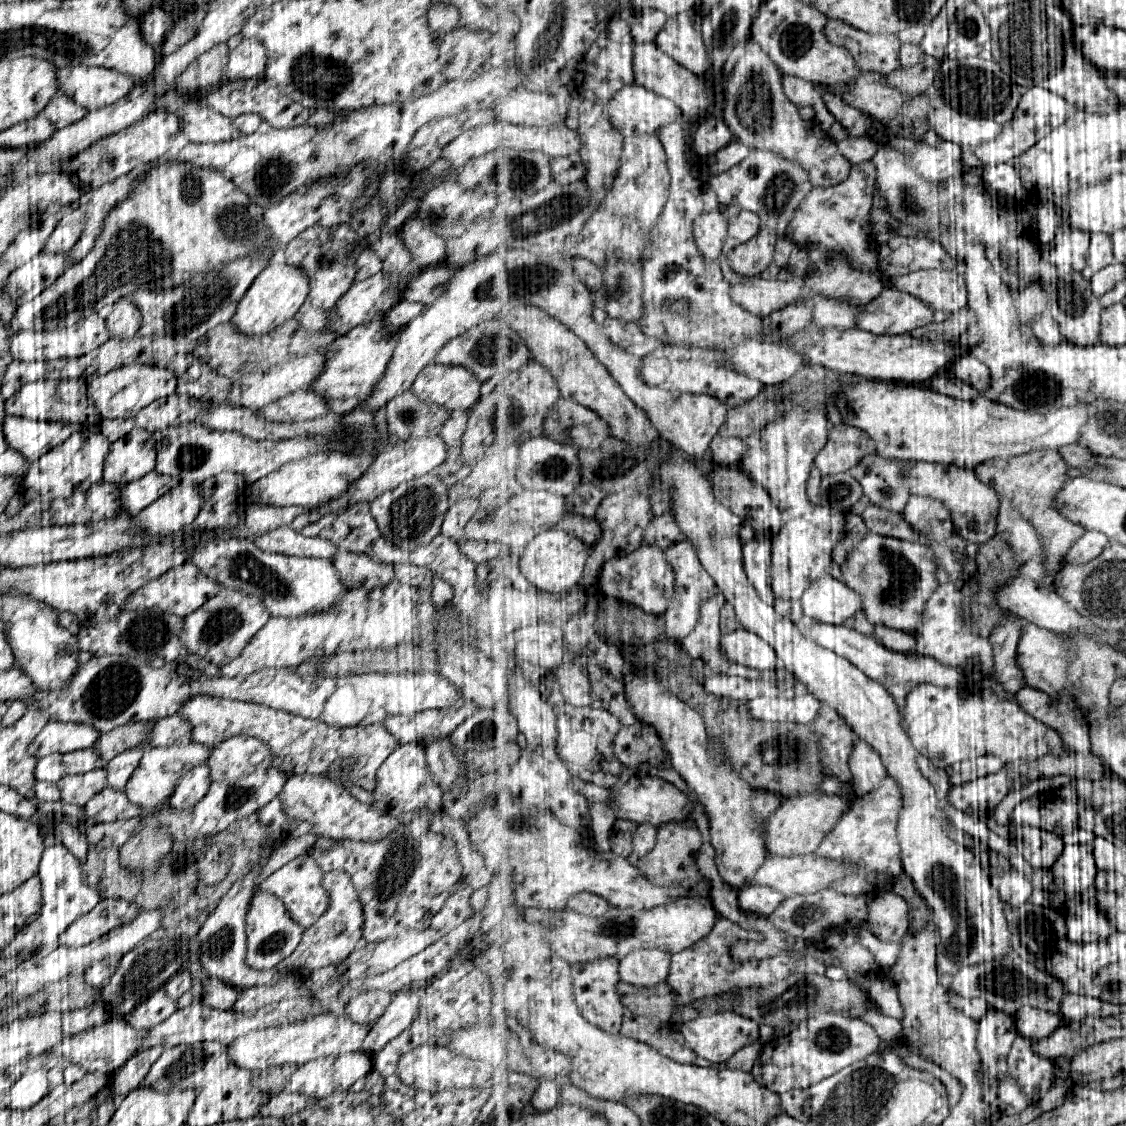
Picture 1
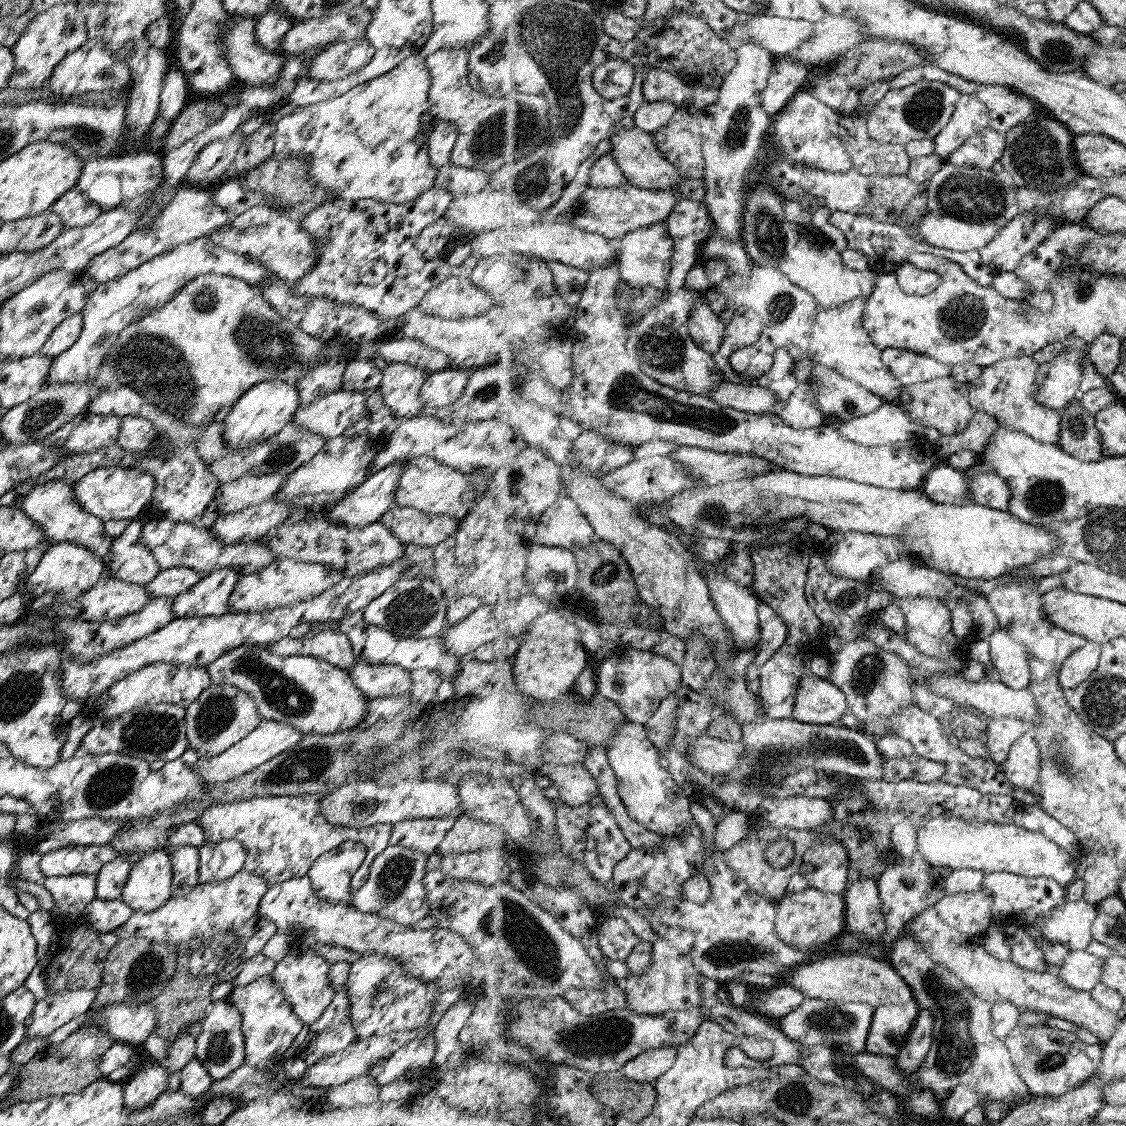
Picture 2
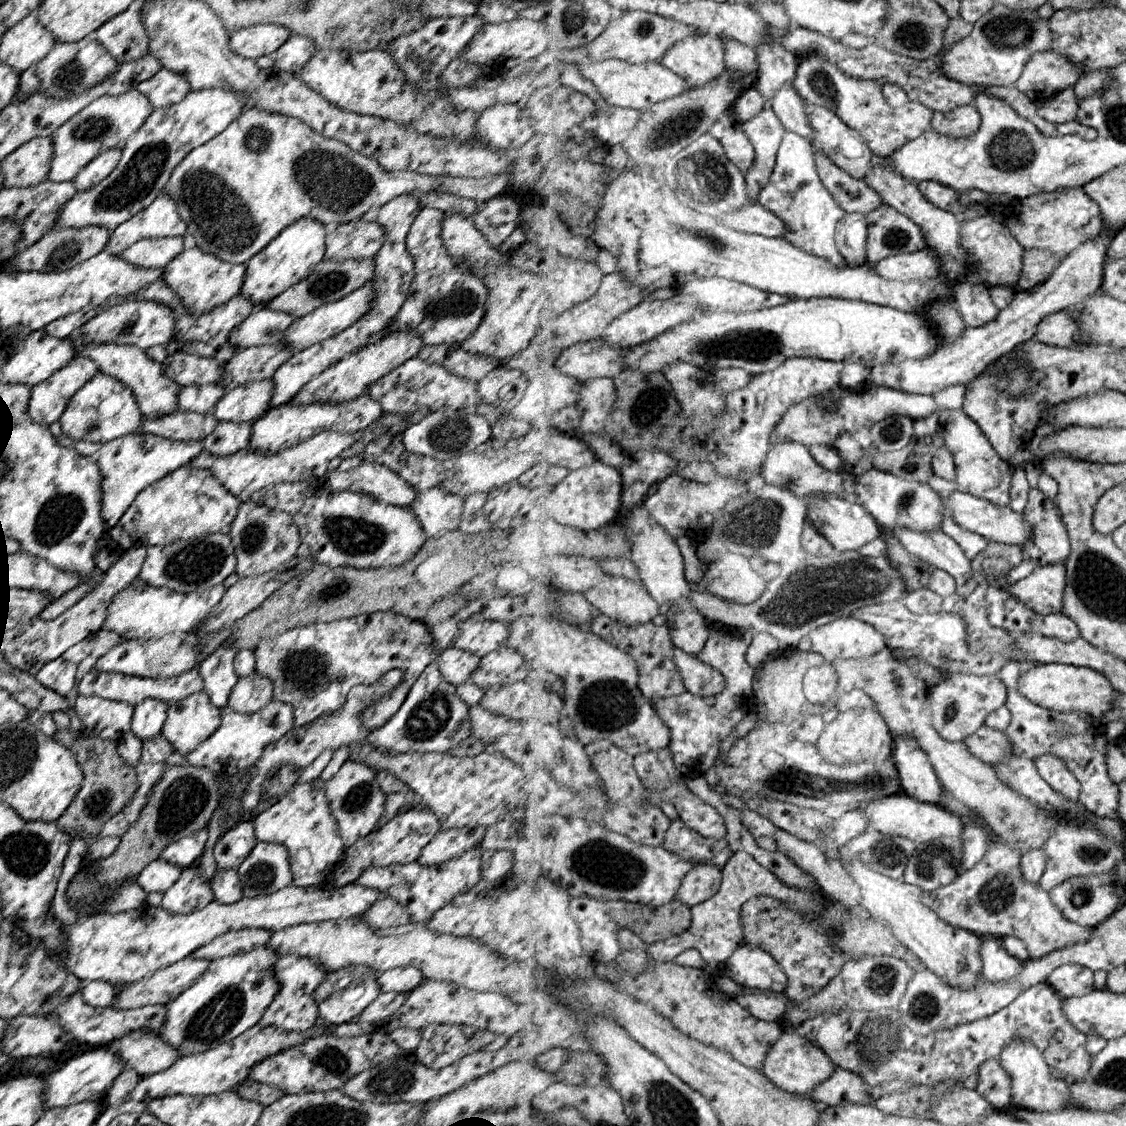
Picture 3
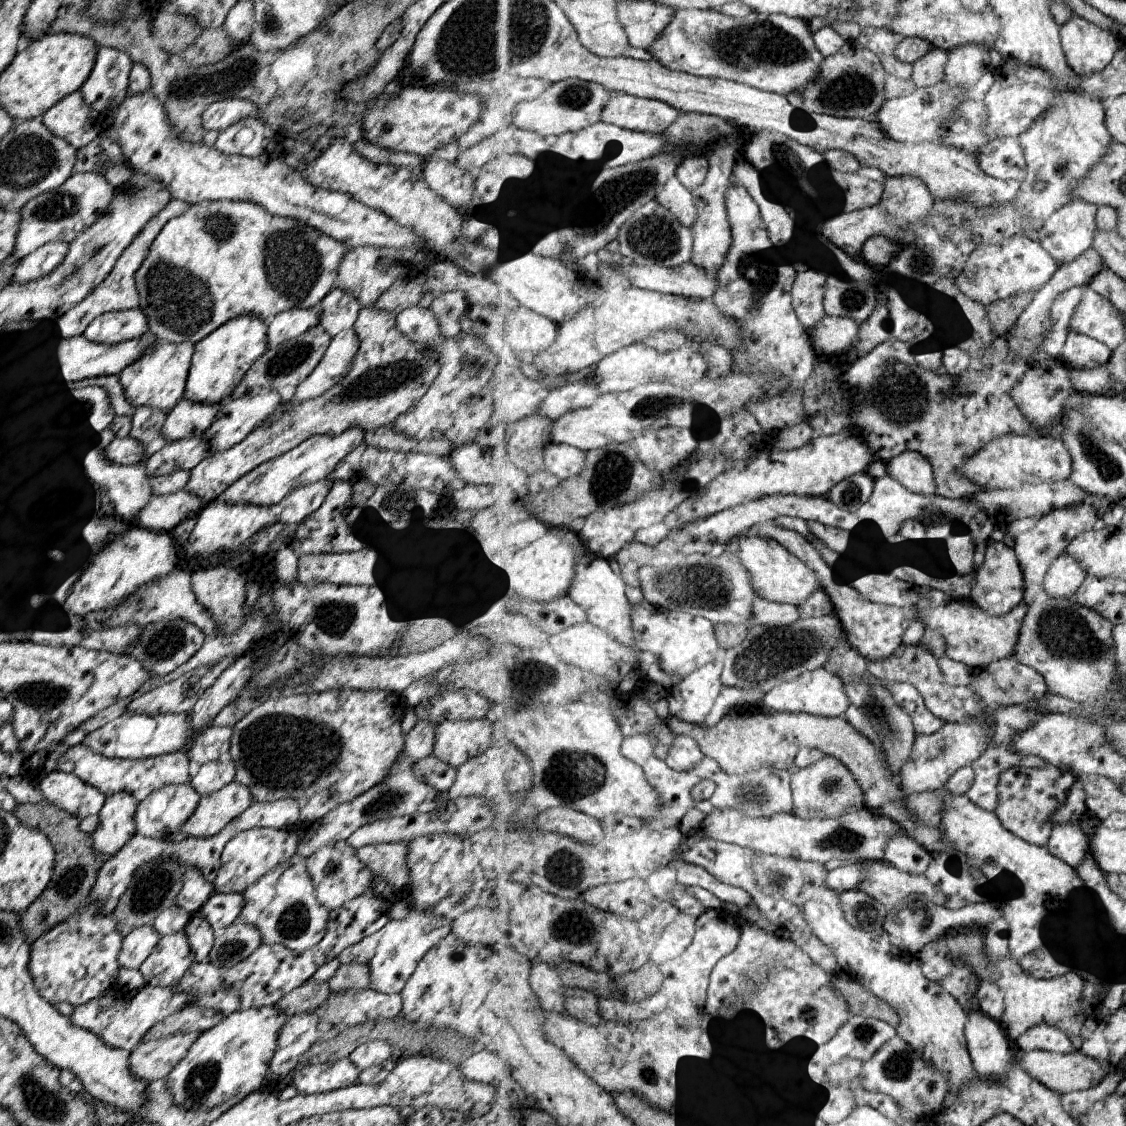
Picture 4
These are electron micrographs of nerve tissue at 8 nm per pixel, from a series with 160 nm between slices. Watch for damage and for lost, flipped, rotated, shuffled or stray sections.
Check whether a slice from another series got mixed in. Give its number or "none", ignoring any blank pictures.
none

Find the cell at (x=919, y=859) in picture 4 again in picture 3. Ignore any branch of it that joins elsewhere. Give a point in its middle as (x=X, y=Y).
(x=919, y=780)

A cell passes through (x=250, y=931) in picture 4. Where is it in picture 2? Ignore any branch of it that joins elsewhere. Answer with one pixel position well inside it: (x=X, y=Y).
(x=220, y=1048)

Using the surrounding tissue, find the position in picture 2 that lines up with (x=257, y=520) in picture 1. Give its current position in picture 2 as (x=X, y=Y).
(x=256, y=618)

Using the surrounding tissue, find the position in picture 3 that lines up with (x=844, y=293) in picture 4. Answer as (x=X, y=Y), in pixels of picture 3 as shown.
(x=891, y=234)

